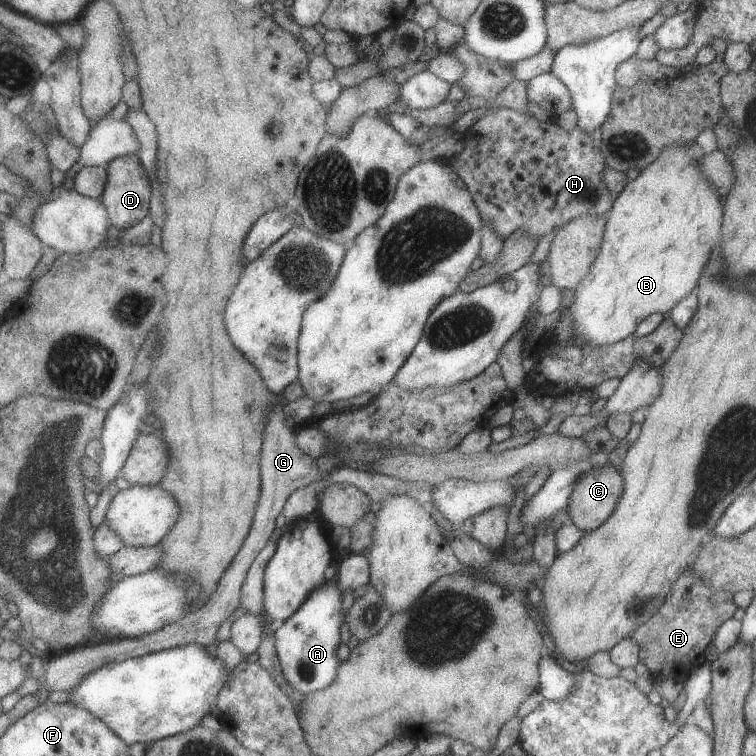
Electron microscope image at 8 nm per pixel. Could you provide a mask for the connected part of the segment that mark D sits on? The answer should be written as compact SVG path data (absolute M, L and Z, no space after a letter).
M136 154L113 160L108 168L108 182L102 201L108 208L110 224L119 230L127 230L139 225L151 215L151 200L155 196L151 176Z

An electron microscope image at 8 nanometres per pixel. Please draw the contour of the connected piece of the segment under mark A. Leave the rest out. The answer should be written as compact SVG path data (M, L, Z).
M331 578L325 586L319 586L307 598L307 602L295 612L273 635L283 674L291 684L291 690L310 694L331 686L337 680L339 666L339 646L341 646L341 626L346 622L343 616L343 592L337 579Z

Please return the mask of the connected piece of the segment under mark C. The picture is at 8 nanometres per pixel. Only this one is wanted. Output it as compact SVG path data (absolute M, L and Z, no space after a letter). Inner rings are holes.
M597 466L593 470L583 472L579 480L575 482L575 490L569 494L567 502L567 513L571 518L571 523L584 533L595 530L611 516L621 494L623 494L623 478L618 469L611 468L611 466L601 466L601 468Z

